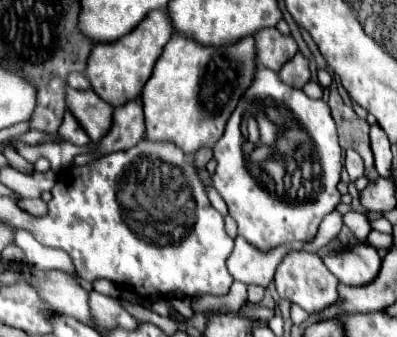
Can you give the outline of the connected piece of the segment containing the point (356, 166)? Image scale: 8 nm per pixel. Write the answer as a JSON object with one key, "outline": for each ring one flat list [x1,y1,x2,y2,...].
{"outline":[[346,151,344,165,346,165,346,171,348,171,352,181,364,175,364,161,362,161,362,157,356,151]]}

